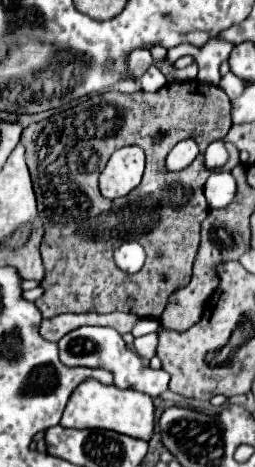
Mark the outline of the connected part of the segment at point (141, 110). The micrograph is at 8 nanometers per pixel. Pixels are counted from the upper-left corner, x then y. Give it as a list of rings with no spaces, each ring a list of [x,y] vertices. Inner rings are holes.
[[[198,79],[168,83],[156,93],[104,93],[90,97],[88,101],[78,103],[66,111],[60,111],[40,123],[28,125],[22,131],[22,143],[26,147],[26,163],[32,175],[32,185],[38,199],[38,211],[44,221],[44,239],[42,239],[42,259],[46,275],[42,279],[44,295],[36,301],[36,307],[46,319],[60,313],[112,313],[126,311],[140,317],[160,319],[168,305],[168,297],[186,287],[192,277],[192,263],[200,245],[200,225],[208,215],[208,201],[204,197],[204,183],[210,171],[204,165],[206,147],[212,141],[224,139],[232,127],[230,119],[230,99],[216,87],[206,85]],[[160,131],[170,131],[170,139],[154,143],[154,135]],[[182,139],[196,139],[200,155],[182,171],[162,173],[162,161],[166,153]],[[138,145],[146,153],[146,171],[142,183],[122,199],[108,201],[98,191],[98,173],[106,165],[110,153],[120,147]],[[124,241],[138,241],[146,251],[144,267],[130,275],[124,273],[114,263],[114,249]]]

